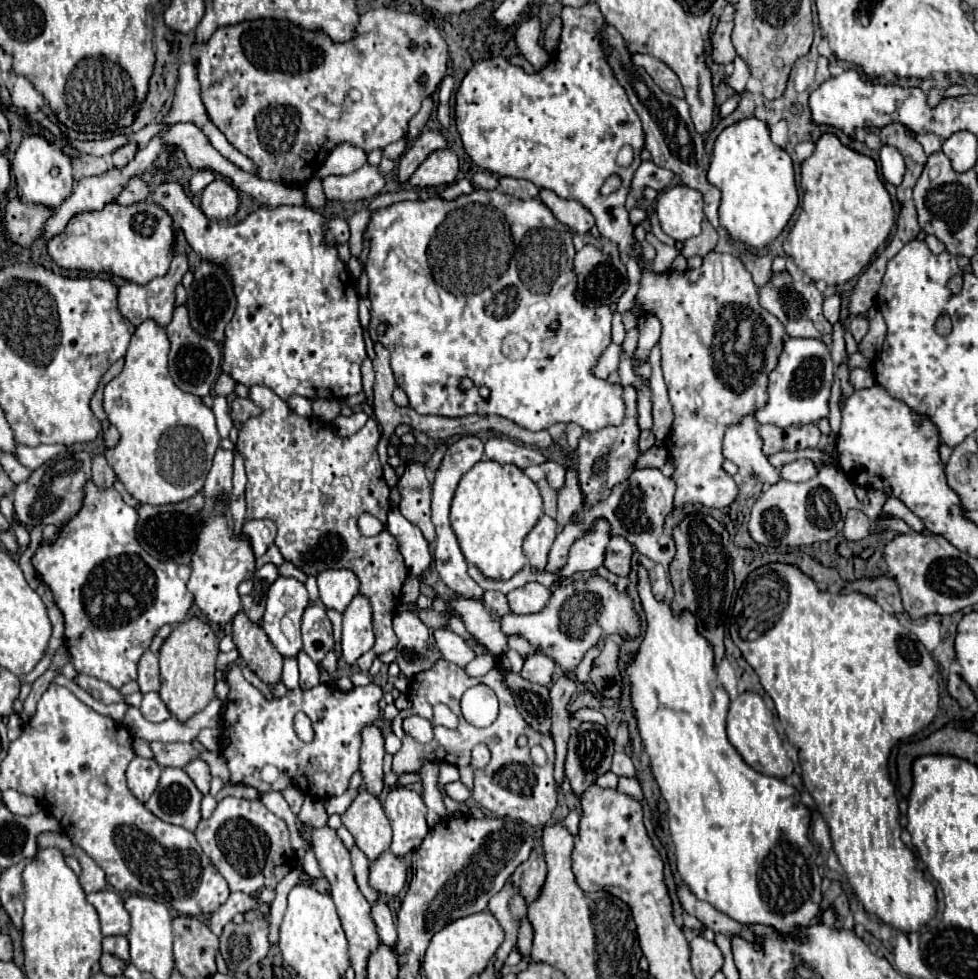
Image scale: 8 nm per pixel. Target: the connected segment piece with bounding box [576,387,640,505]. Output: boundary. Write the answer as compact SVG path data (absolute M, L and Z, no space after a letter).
M624 387L624 401L626 401L626 421L620 427L614 429L602 429L598 433L584 433L578 445L578 459L580 459L580 487L584 491L584 499L588 505L598 503L606 493L612 491L614 485L622 483L632 471L634 471L634 461L638 459L638 411L636 411L636 389L634 387Z

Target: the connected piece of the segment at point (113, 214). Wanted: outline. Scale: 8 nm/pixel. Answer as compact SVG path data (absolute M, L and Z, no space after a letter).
M134 203L134 205L106 205L106 209L98 213L82 213L78 217L70 219L70 225L66 227L66 233L60 233L54 237L54 241L48 241L48 255L54 259L56 265L60 265L66 271L94 271L94 273L108 273L112 277L126 279L136 285L148 285L156 277L164 277L170 269L170 261L174 257L172 253L174 245L174 227L172 217L156 203Z

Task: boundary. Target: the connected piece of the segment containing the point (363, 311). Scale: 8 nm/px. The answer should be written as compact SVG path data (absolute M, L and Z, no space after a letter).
M361 298L359 301L359 320L363 329L369 326L370 322L371 302L366 298Z

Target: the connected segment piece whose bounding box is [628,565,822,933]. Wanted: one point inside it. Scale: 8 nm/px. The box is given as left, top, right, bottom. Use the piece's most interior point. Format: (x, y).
(741, 838)

